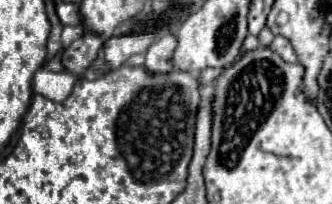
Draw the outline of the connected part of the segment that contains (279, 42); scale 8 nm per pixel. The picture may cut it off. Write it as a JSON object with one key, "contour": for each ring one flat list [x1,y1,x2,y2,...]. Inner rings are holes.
{"contour":[[276,36,274,38,274,42,270,44,270,48,284,60,284,62,290,62,290,64,294,64,296,62,296,54,294,54,294,48,292,48,292,44,284,38,284,36]]}

